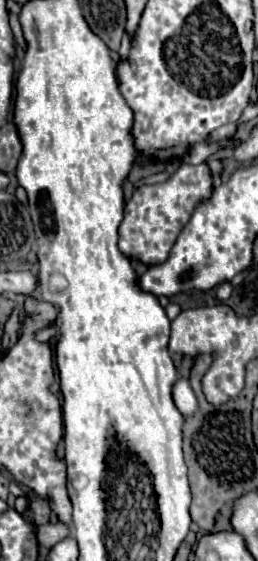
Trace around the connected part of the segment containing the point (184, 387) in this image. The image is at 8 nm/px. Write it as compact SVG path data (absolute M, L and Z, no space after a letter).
M180 378L176 382L176 388L172 390L172 396L174 396L174 404L176 408L184 414L184 416L190 416L198 410L198 400L190 388L190 382L186 378Z

